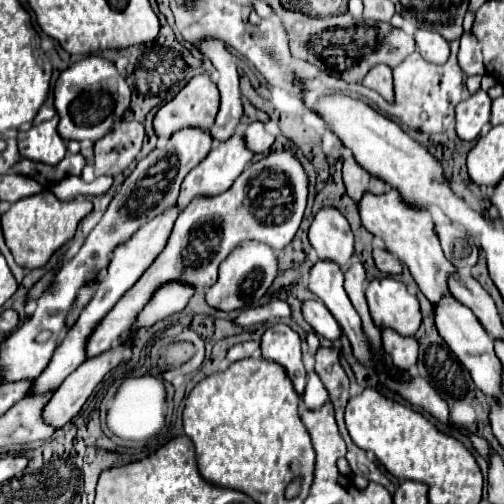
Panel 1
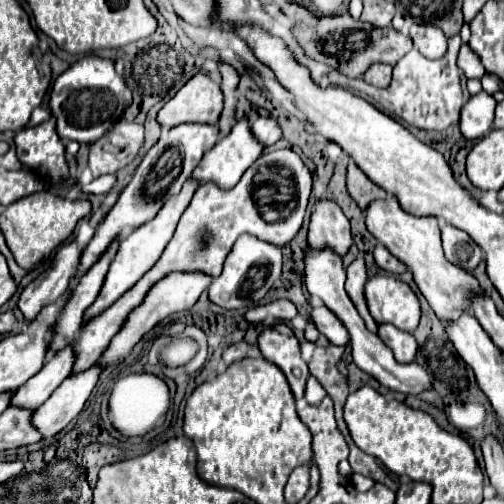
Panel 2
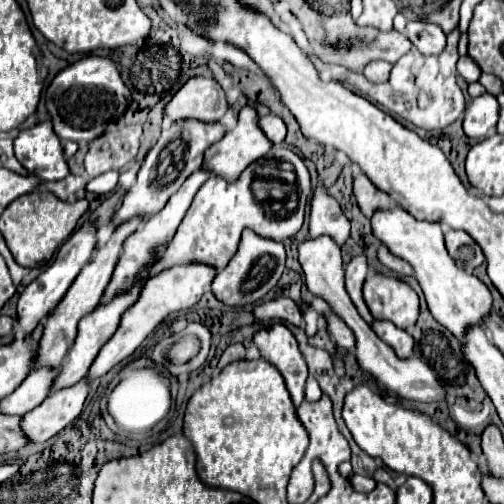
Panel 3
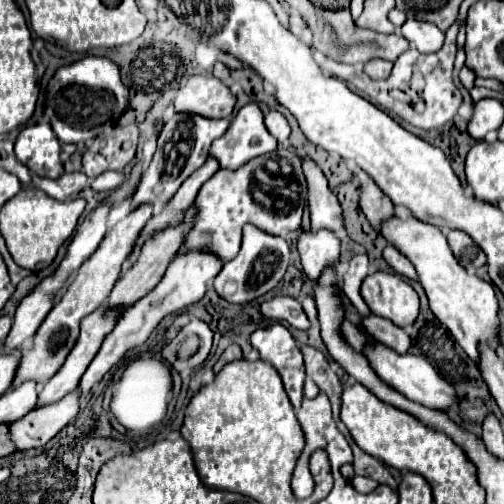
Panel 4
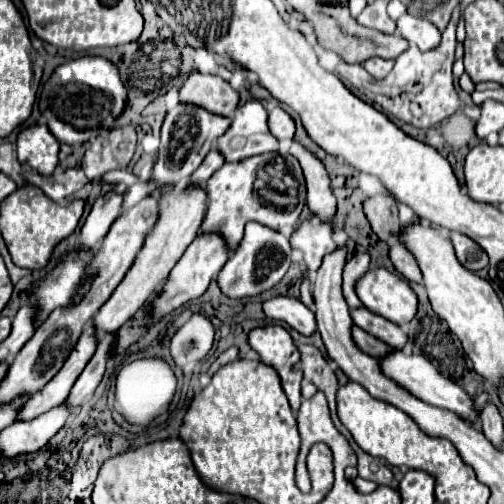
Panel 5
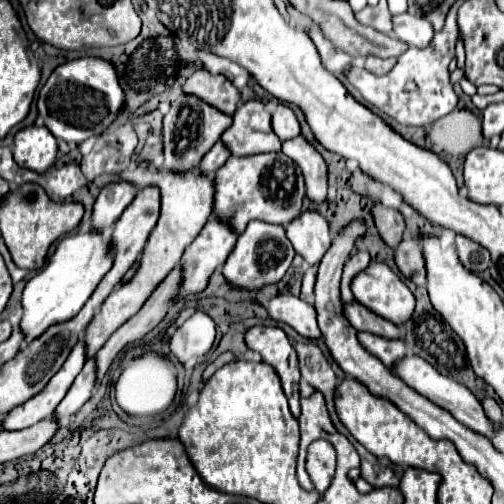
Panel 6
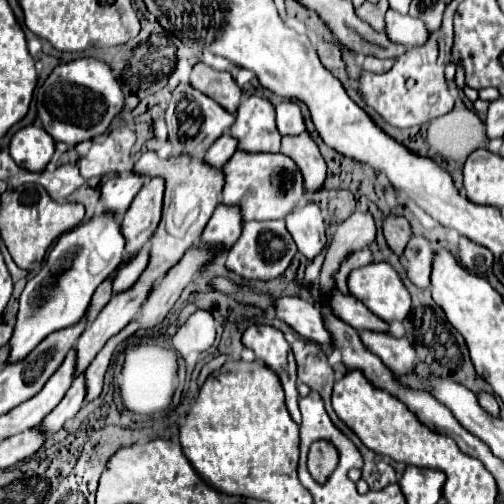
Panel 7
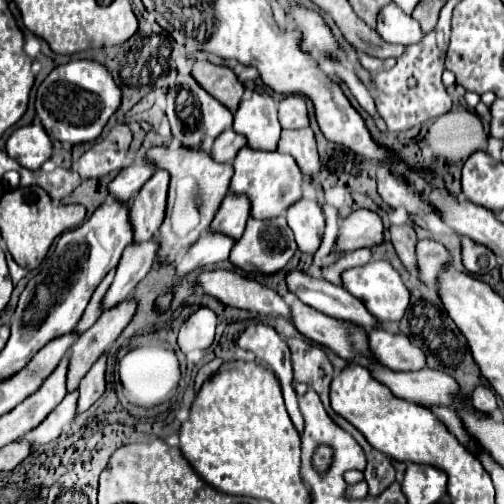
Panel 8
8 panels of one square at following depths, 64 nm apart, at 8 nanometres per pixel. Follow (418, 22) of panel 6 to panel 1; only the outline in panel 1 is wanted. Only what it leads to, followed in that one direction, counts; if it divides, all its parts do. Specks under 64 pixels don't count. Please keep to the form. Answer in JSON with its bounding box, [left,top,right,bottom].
[416,30,450,64]

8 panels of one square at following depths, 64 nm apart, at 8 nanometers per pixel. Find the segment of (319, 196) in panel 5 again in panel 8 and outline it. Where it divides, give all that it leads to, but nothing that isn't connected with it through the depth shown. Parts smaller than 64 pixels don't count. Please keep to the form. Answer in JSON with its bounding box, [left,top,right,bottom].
[278,128,322,182]

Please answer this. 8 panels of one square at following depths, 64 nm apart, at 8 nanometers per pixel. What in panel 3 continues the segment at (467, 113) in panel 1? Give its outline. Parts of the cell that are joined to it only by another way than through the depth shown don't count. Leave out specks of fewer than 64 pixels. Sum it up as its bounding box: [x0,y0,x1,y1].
[464,94,500,140]

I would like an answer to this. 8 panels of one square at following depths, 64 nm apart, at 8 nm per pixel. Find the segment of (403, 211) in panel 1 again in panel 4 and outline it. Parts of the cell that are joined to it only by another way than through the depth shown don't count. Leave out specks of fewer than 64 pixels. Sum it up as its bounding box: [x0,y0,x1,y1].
[380,216,498,362]

